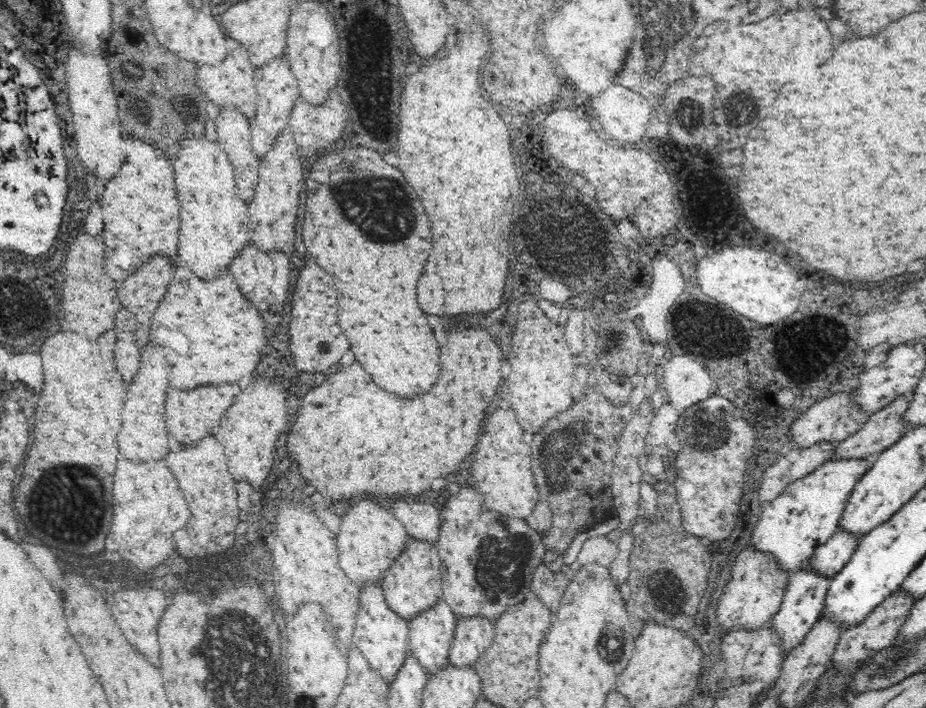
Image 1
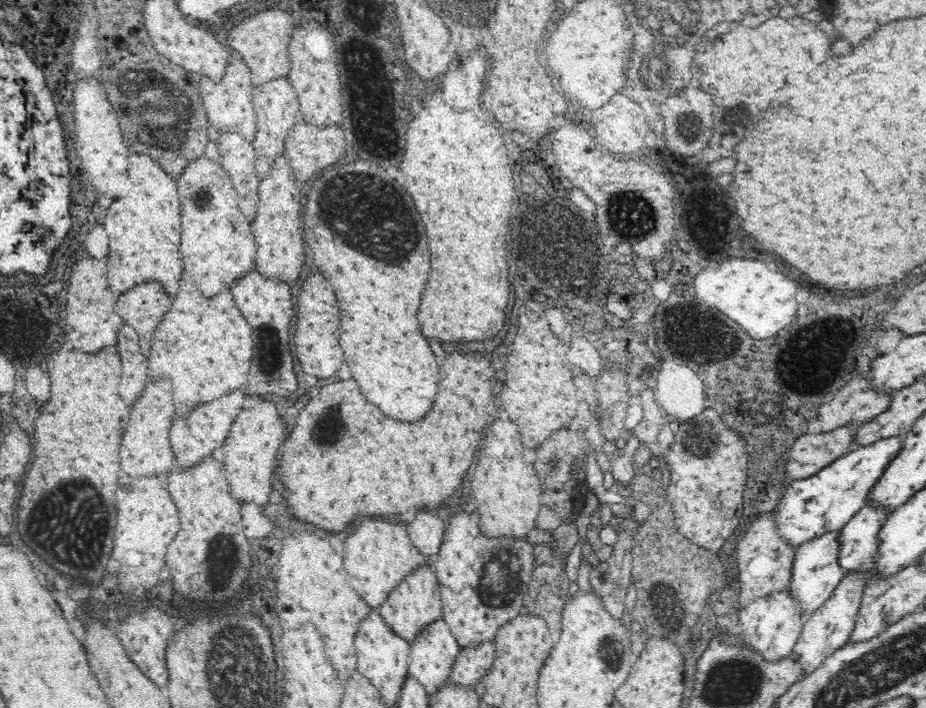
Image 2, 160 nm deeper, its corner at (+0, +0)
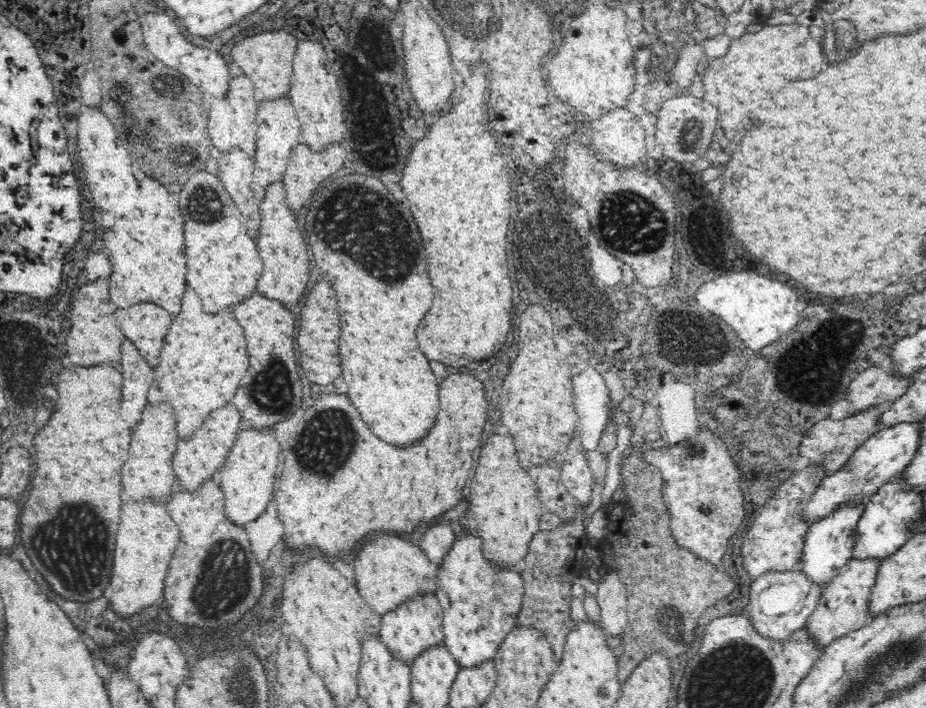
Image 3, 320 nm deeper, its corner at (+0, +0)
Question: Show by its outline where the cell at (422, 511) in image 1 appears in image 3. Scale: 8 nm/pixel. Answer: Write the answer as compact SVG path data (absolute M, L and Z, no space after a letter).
M444 523L435 526L427 524L416 534L416 544L436 566L448 554L450 542L454 542L454 532L450 526L444 526Z

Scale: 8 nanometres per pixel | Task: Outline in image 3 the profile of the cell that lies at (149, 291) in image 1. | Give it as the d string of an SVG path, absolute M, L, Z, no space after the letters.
M138 302L128 308L117 308L115 317L120 320L118 324L126 328L124 334L138 342L138 350L142 350L142 356L146 356L146 360L154 366L154 362L158 362L156 358L162 348L166 326L170 326L172 316L168 310L152 302Z

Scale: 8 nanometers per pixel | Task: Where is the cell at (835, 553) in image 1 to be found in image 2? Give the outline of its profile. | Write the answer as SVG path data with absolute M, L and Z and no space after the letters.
M865 504L838 532L837 544L838 556L836 556L838 566L844 571L852 569L865 569L869 567L876 558L878 550L877 538L879 526L885 521L888 514L883 514L883 510L877 510L875 506Z

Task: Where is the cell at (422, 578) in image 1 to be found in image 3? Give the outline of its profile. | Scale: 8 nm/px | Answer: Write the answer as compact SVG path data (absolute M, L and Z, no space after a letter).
M424 591L414 593L404 599L398 606L381 614L380 632L382 641L388 649L396 655L406 659L408 664L418 656L420 651L427 649L430 645L442 643L443 635L443 610L435 591Z

